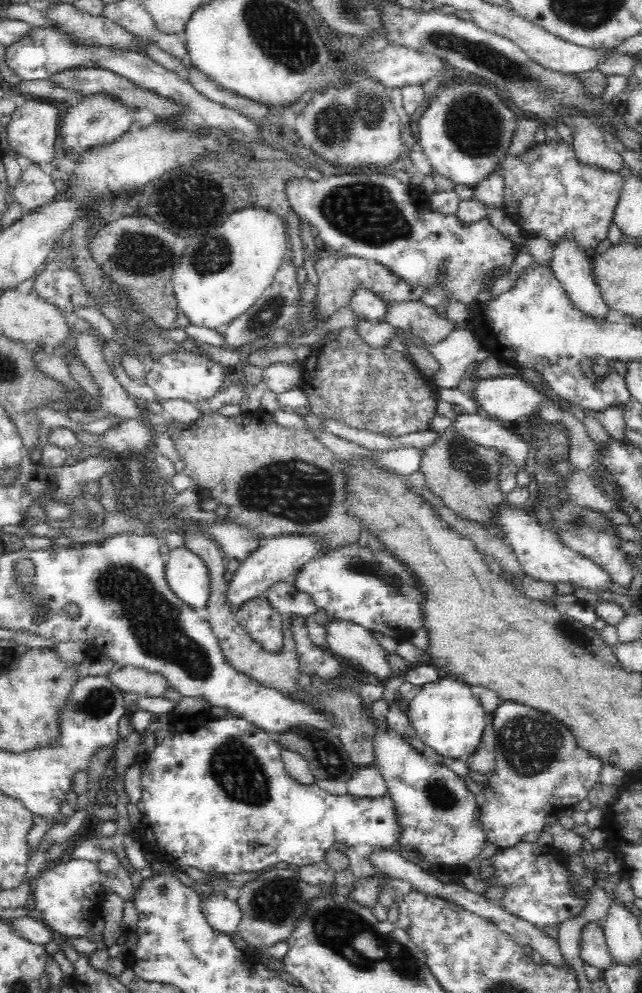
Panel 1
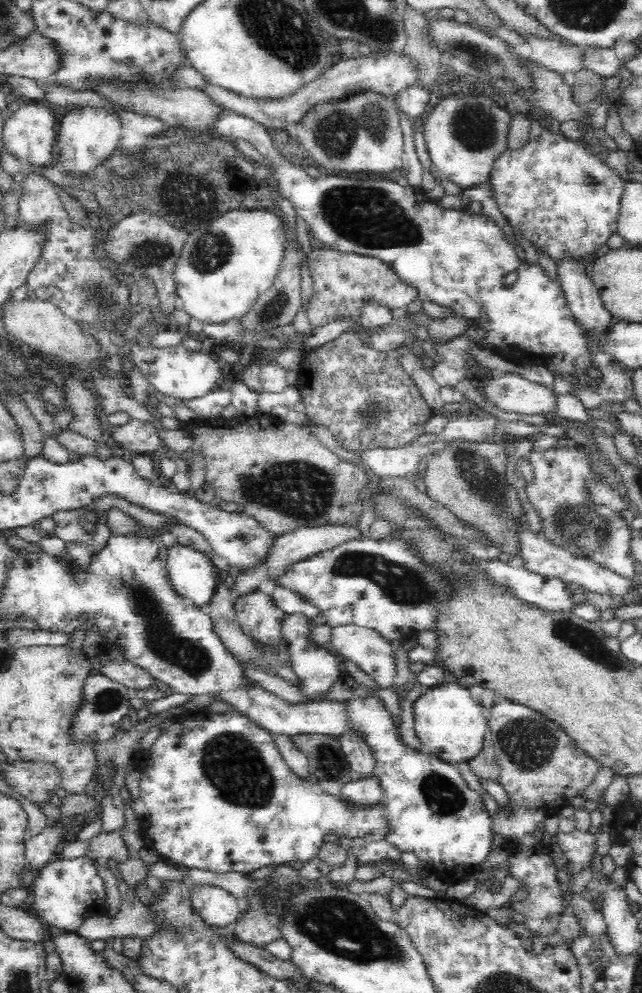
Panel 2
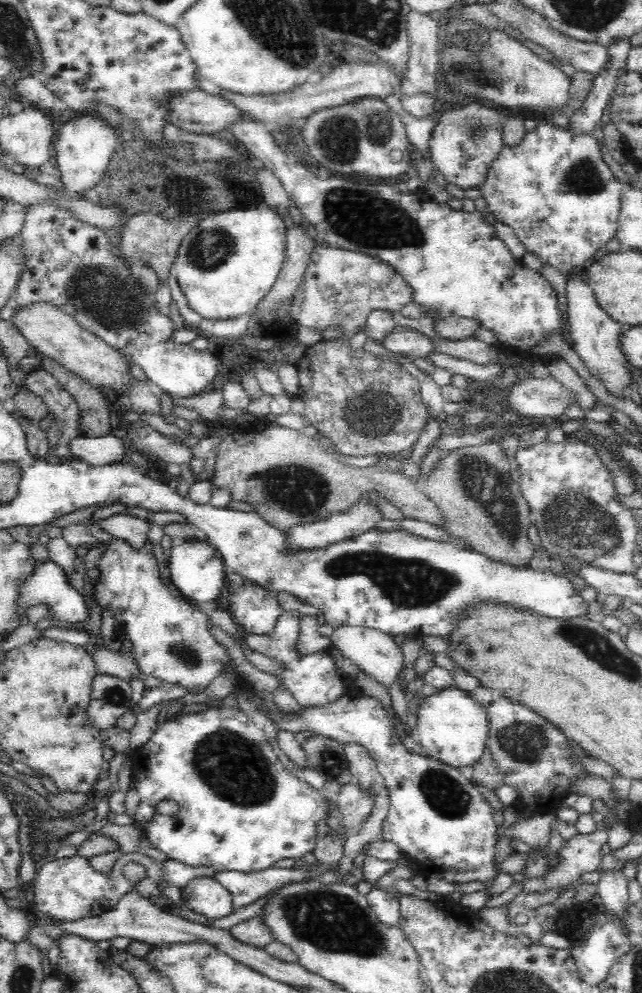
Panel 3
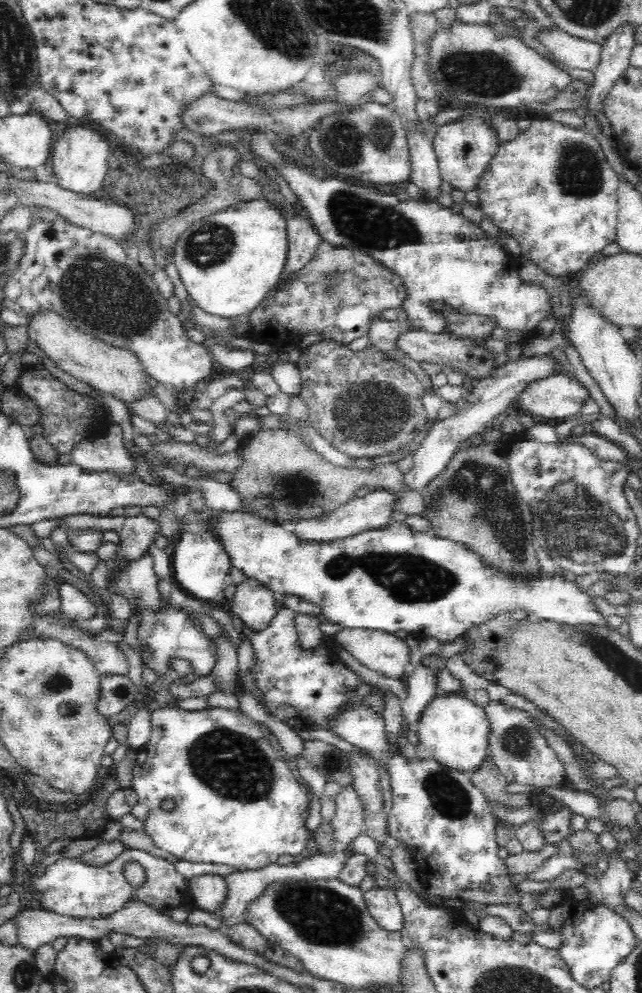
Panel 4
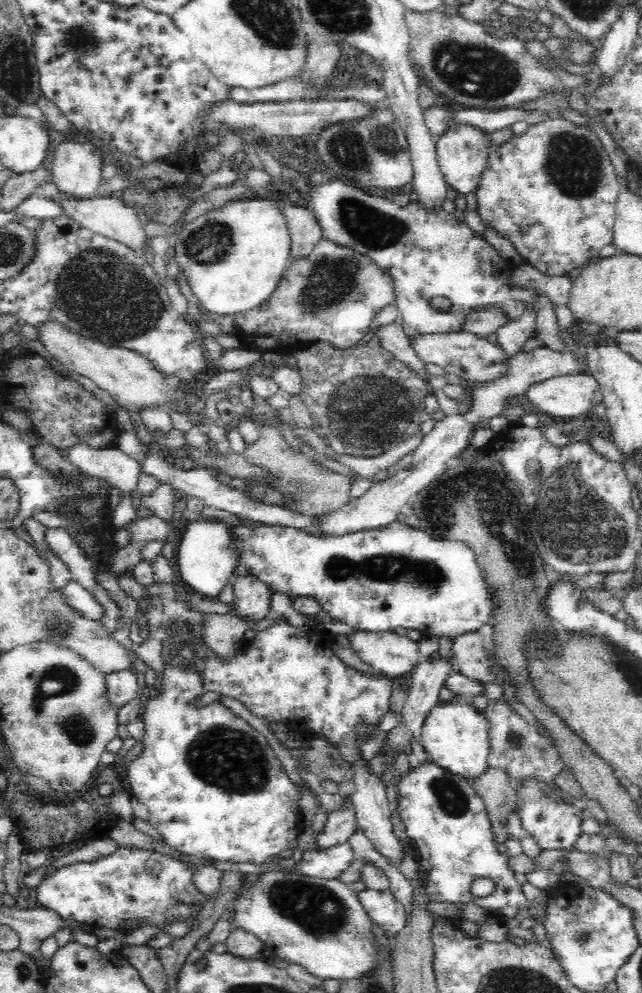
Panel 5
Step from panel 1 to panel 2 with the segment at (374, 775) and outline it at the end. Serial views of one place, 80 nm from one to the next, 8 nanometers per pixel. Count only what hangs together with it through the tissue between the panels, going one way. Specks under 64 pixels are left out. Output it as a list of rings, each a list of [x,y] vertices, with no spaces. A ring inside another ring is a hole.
[[[376,777],[348,780],[341,785],[339,799],[352,809],[366,811],[383,804],[383,789]]]

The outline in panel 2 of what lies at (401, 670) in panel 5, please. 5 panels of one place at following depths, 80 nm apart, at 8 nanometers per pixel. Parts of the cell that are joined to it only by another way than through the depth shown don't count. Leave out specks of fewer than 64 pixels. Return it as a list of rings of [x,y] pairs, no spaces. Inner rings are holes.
[[[356,625],[338,626],[331,630],[328,647],[370,674],[378,686],[394,685],[396,661],[392,642],[378,631]]]

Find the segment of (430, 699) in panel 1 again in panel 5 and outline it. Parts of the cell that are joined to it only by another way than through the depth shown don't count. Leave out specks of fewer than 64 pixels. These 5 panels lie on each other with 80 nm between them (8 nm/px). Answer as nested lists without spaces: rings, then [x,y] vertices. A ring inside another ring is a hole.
[[[463,699],[456,702],[438,701],[426,716],[419,733],[420,743],[428,753],[428,760],[451,774],[465,778],[470,784],[489,767],[489,726],[484,712],[476,710]]]

